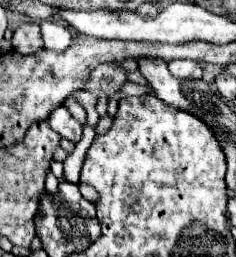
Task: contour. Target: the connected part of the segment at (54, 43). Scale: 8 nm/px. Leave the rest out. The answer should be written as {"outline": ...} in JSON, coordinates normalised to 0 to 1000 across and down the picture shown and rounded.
{"outline":[[[186,82],[169,105],[178,105],[178,152],[195,191],[271,198],[305,175],[305,128],[271,97],[237,82]]]}

